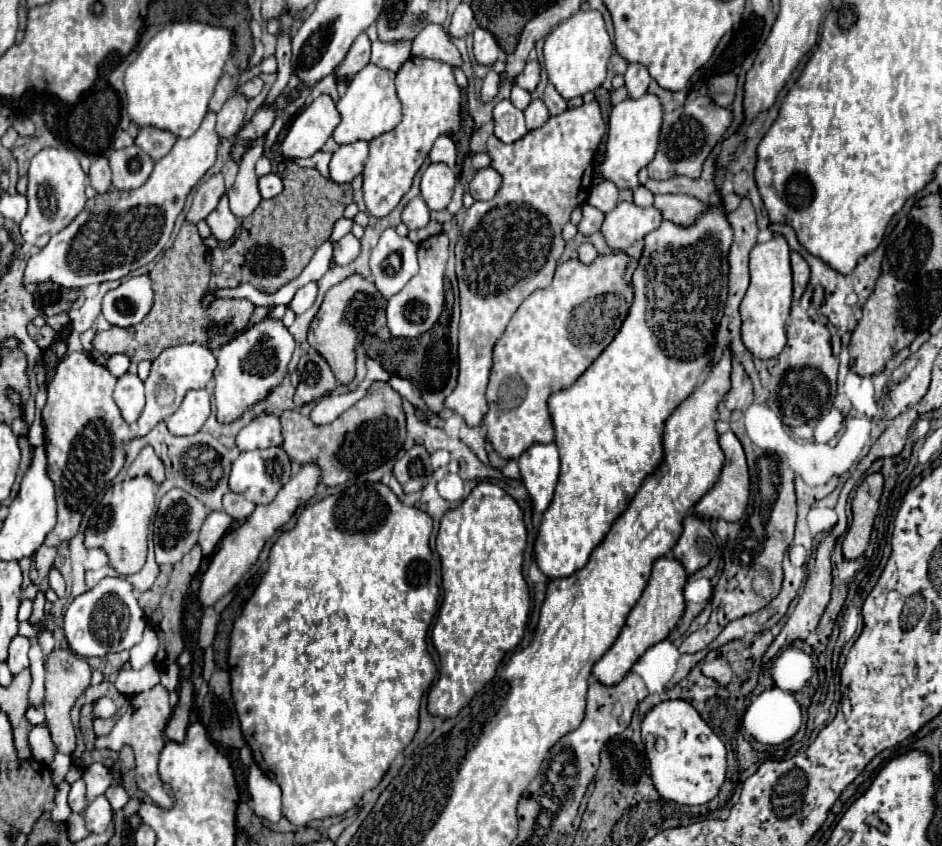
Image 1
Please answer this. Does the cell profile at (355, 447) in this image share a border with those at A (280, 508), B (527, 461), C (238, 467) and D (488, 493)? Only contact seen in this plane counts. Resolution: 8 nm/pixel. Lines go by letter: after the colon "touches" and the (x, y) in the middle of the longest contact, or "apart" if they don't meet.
A: touches (319, 468)
B: apart
C: touches (286, 452)
D: apart

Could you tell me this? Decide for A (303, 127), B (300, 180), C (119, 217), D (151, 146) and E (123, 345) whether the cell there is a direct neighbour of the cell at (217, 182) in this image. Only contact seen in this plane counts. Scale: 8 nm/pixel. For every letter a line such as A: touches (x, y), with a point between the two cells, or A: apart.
A: apart
B: apart
C: touches (193, 191)
D: apart
E: touches (189, 220)

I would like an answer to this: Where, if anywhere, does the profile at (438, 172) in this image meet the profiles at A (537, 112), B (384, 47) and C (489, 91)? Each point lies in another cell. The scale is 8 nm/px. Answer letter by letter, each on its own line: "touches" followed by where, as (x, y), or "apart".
A: apart
B: apart
C: apart

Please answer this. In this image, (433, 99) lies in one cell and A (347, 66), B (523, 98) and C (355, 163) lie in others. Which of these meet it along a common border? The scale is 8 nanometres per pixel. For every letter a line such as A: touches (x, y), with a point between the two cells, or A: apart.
A: apart
B: apart
C: touches (366, 158)

